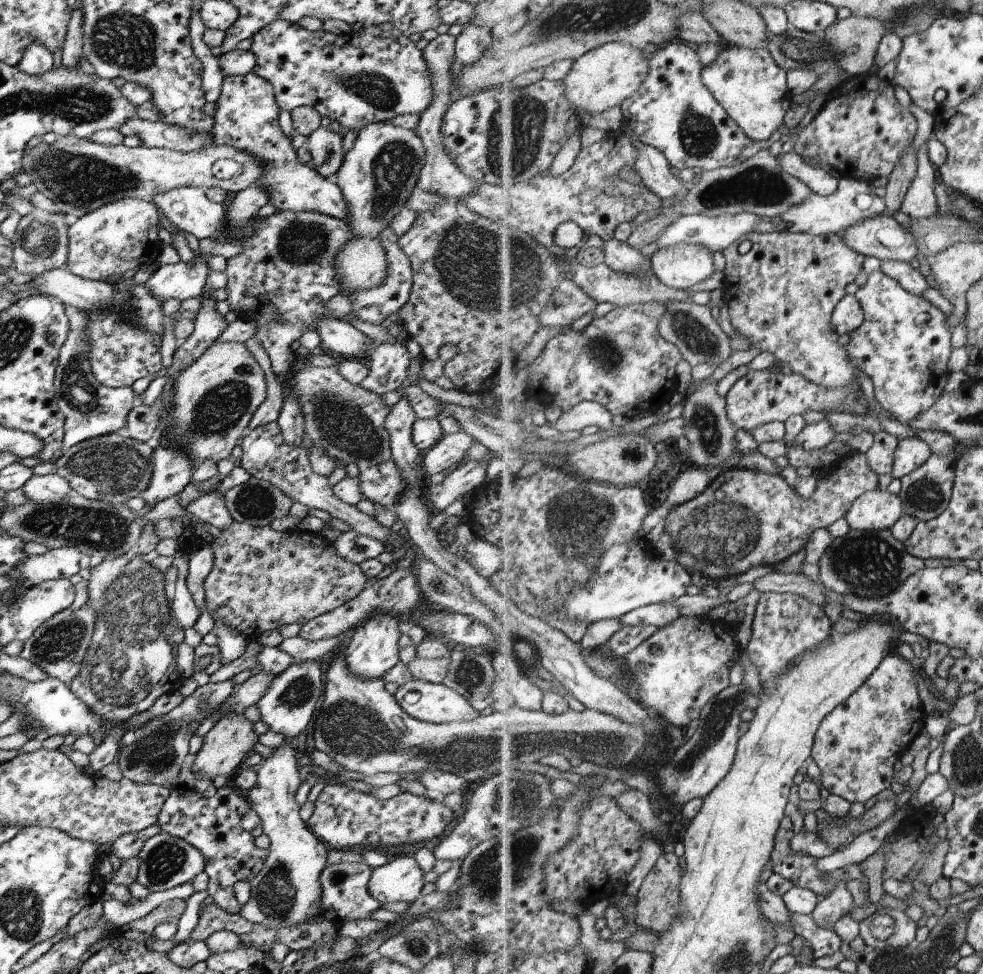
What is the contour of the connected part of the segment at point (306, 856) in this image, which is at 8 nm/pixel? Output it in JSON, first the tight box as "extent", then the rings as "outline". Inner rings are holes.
{"extent":[237,740,329,929],"outline":[[[285,740],[281,746],[273,749],[273,755],[263,759],[261,768],[256,771],[255,784],[244,793],[250,804],[250,810],[260,818],[262,833],[268,836],[270,843],[263,866],[249,880],[249,899],[239,907],[237,914],[266,929],[288,929],[309,923],[322,916],[320,872],[326,865],[325,859],[329,848],[306,827],[306,823],[302,822],[297,815],[299,804],[294,799],[294,794],[300,785],[300,780],[295,763],[298,754],[294,749],[289,740]]]}

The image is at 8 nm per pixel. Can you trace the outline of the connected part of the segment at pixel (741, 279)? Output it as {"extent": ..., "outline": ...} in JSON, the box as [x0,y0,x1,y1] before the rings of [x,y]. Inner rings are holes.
{"extent":[722,231,865,389],"outline":[[[751,231],[745,238],[748,238],[752,242],[752,247],[744,254],[741,254],[741,250],[739,250],[739,246],[741,246],[741,242],[744,240],[743,237],[739,237],[734,243],[722,248],[723,255],[726,259],[725,277],[727,277],[727,282],[724,283],[725,286],[723,288],[725,288],[724,293],[727,294],[727,302],[729,302],[732,326],[741,334],[747,336],[751,340],[752,346],[773,353],[778,362],[787,362],[793,372],[806,376],[818,385],[826,386],[830,389],[845,387],[861,388],[859,382],[857,382],[857,372],[861,372],[862,369],[852,361],[846,346],[839,346],[837,344],[839,335],[834,331],[832,316],[837,308],[837,304],[848,295],[847,286],[861,274],[863,262],[865,262],[865,255],[849,248],[849,245],[845,244],[841,235],[833,233],[830,235],[812,235],[809,233],[787,233],[779,231],[773,231],[772,233],[757,233]]]}

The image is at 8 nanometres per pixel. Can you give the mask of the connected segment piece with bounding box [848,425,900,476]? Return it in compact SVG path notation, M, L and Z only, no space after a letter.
M857 425L849 429L848 433L856 435L862 431L870 433L873 437L874 443L866 452L871 468L877 474L883 474L883 476L887 476L887 474L891 475L894 469L894 460L900 438L889 434L885 430L872 431Z

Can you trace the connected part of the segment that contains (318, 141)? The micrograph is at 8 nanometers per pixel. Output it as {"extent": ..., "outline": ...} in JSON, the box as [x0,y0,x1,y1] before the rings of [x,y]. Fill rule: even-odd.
{"extent":[304,127,343,179],"outline":[[[319,127],[305,142],[304,147],[310,154],[311,168],[325,179],[332,179],[343,160],[342,135],[342,131],[335,127]]]}

